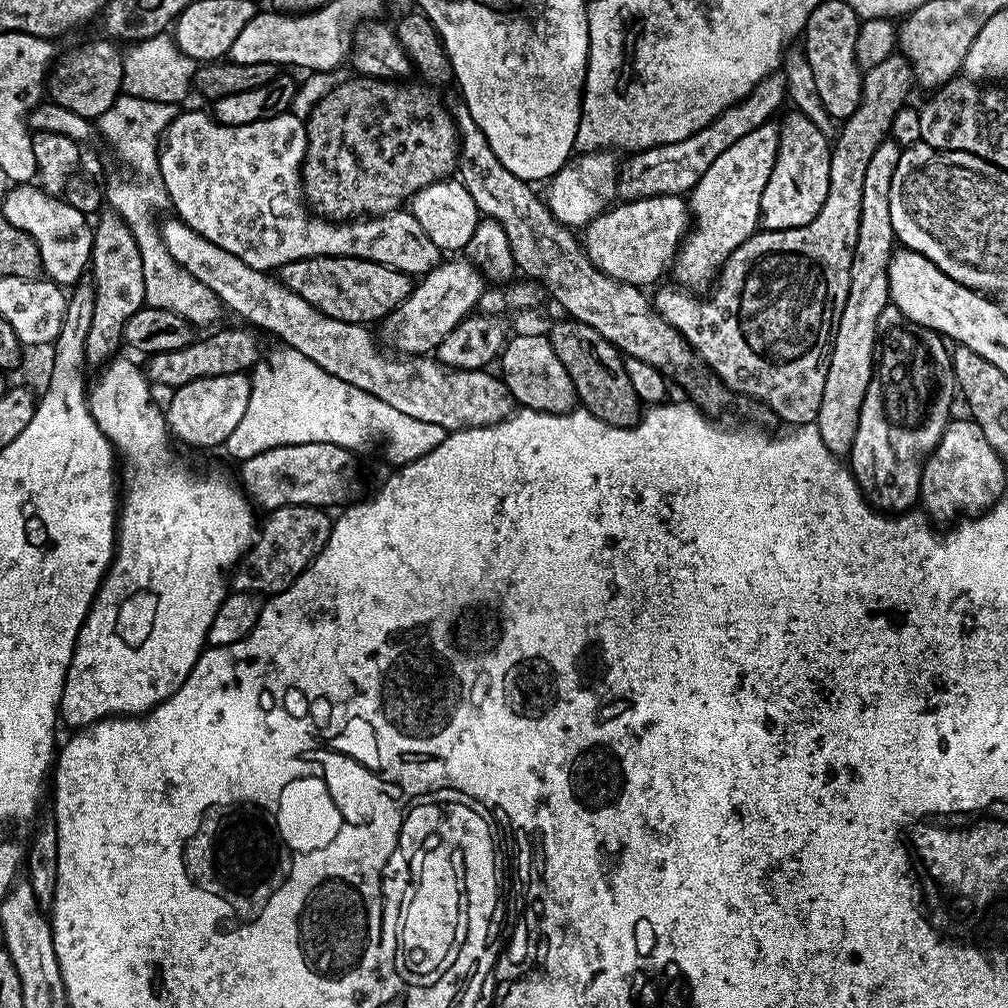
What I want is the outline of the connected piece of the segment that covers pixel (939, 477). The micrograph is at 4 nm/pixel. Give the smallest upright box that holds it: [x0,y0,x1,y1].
[919,419,1006,522]

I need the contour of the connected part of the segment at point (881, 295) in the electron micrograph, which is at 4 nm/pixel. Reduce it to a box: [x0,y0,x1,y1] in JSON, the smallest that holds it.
[814,138,901,458]

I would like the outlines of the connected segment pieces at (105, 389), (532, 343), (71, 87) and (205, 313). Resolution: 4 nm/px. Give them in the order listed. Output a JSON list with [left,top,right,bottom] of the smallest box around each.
[[59,354,258,730],[498,335,577,414],[50,38,122,118],[131,220,218,326]]

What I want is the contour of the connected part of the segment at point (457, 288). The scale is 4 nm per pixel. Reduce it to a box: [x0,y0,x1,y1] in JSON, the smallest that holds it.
[379,259,486,356]

